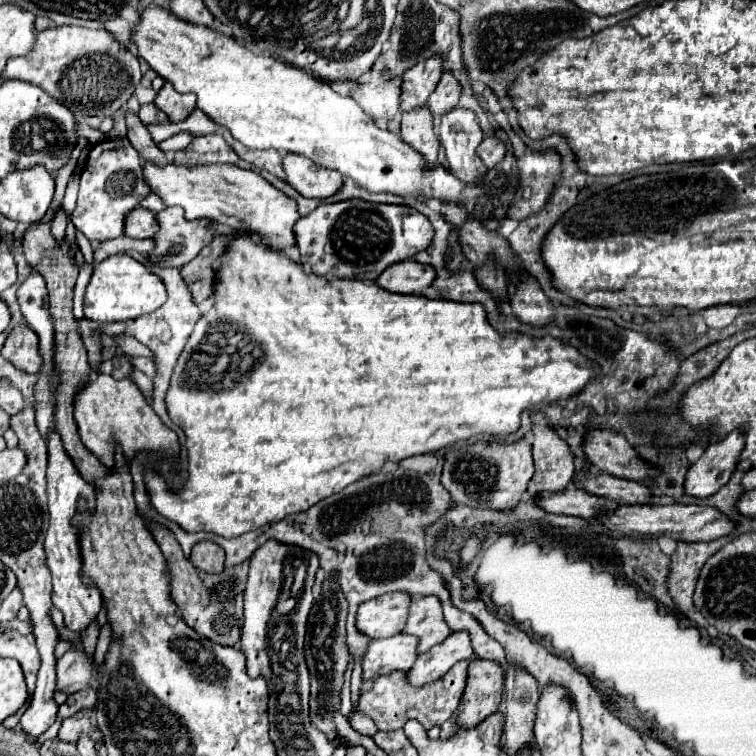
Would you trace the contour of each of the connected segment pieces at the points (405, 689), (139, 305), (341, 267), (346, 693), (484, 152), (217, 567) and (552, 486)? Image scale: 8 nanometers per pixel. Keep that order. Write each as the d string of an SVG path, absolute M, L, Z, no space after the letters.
M462 660L462 662L454 664L448 670L448 674L444 674L442 678L428 682L424 686L418 686L418 688L414 688L408 682L408 678L404 676L404 672L398 672L398 670L386 674L386 676L380 676L374 682L374 688L370 692L362 694L360 712L370 716L376 722L378 730L402 728L408 718L416 718L428 730L430 726L442 724L444 720L448 720L460 706L460 700L462 700L462 694L466 688L466 668L468 668L468 662Z
M114 254L106 260L94 264L90 284L84 294L84 316L106 326L114 322L136 320L138 316L150 314L166 302L166 286L160 276L150 272L142 262L130 258L128 254Z
M342 200L334 204L322 204L308 216L296 222L296 246L302 254L302 264L310 264L312 272L324 278L348 278L348 280L376 280L384 268L414 258L414 254L426 250L434 240L434 226L430 220L408 204L374 204L366 200Z
M350 656L348 668L344 673L344 684L341 693L341 703L339 711L343 716L347 716L352 709L352 702L351 702L351 692L350 692L350 681L351 681L351 674L353 670L353 660Z
M488 136L478 146L478 156L486 164L486 168L492 170L506 156L506 144L500 138L496 138L496 136Z
M202 540L192 548L190 562L204 572L222 572L224 568L224 550L212 542L212 540Z
M540 414L534 416L532 432L534 432L532 456L534 456L536 472L534 472L530 486L528 486L528 498L536 500L544 492L562 492L572 482L572 478L574 478L574 458L572 458L572 452L568 450L568 446L564 446L564 440L556 438L554 430L550 428L550 424Z

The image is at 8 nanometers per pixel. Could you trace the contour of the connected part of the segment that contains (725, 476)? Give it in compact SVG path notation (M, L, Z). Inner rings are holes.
M732 430L724 440L708 444L704 454L690 466L686 476L686 494L690 496L710 496L718 492L734 474L740 452L744 450L746 436L740 430Z

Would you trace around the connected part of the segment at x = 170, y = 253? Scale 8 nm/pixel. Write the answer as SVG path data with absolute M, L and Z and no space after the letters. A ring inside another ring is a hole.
M170 206L164 208L162 212L156 214L156 220L160 224L160 232L154 236L156 240L156 248L150 254L150 260L160 264L160 266L184 266L186 262L190 262L204 246L208 246L218 230L218 224L208 220L208 218L200 218L200 220L188 220L184 216L184 212L180 210L180 206Z

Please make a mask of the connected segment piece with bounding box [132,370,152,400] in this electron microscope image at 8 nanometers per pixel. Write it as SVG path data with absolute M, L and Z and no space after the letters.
M134 370L134 382L136 382L136 386L148 396L148 400L152 400L152 380L144 374L144 372L140 372L140 370Z

